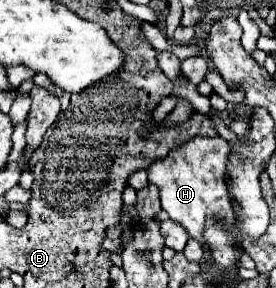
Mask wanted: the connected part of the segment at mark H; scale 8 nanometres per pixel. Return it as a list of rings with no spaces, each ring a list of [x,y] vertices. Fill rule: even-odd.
[[[195,136],[195,140],[183,144],[183,148],[175,148],[171,156],[155,160],[155,164],[147,168],[149,182],[159,188],[163,210],[169,214],[171,220],[181,224],[191,238],[203,242],[205,258],[209,258],[209,248],[203,240],[205,216],[209,214],[233,220],[233,208],[225,186],[225,164],[227,164],[227,142],[221,136],[215,138]]]

